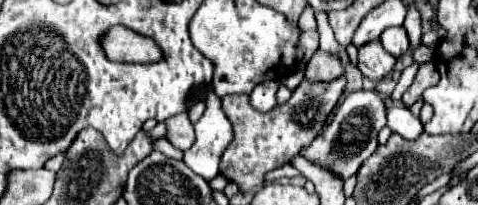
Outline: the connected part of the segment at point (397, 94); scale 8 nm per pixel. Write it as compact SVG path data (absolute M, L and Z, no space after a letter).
M413 63L403 70L401 78L399 79L395 89L391 94L392 99L401 99L402 95L408 90L410 85L413 83L415 75L418 71L420 64Z

